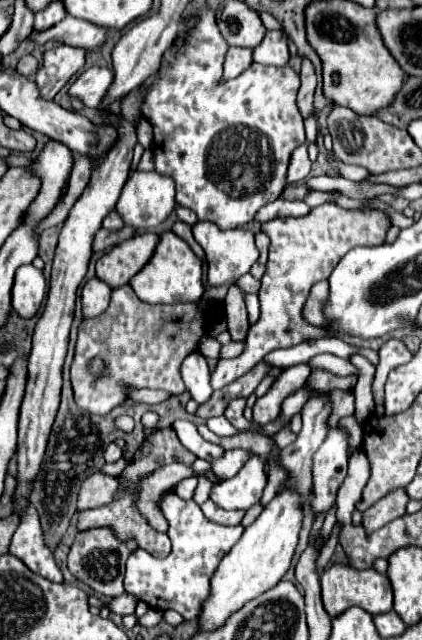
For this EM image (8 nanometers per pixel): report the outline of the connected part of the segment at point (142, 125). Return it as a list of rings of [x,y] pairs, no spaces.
[[[145,118],[140,119],[138,122],[137,138],[145,149],[152,147],[152,141],[154,141],[153,128]]]

